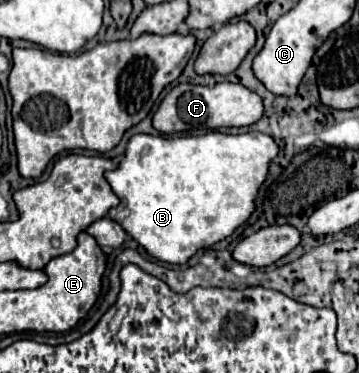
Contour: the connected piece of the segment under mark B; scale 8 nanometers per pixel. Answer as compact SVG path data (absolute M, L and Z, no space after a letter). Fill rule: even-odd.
M209 130L201 135L134 135L128 141L124 161L116 171L108 171L106 179L112 191L118 195L120 205L108 213L110 219L120 223L128 235L132 235L152 257L182 265L196 255L198 249L206 249L226 237L230 237L242 223L250 219L256 209L256 197L262 183L268 177L270 163L278 157L276 141L266 133L249 131L242 135L224 135Z

